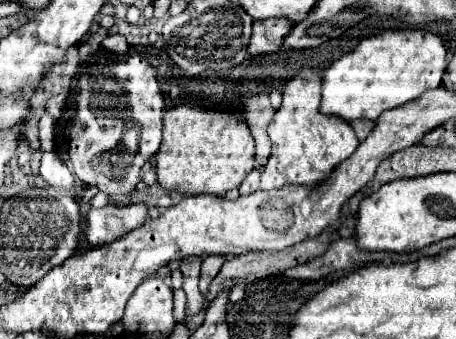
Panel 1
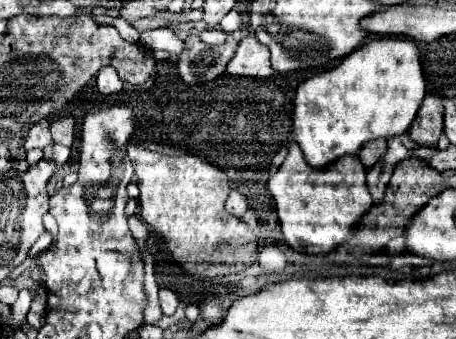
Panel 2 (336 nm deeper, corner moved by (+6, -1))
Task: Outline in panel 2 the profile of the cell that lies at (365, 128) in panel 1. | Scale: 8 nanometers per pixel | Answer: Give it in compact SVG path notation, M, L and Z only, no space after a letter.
M374 140L360 150L358 158L366 168L372 168L384 156L384 152L386 152L386 140Z

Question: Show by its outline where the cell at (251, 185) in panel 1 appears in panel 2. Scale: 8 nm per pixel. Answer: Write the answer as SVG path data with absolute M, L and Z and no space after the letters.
M232 189L228 200L226 200L226 212L234 214L236 218L242 218L242 214L248 210L247 199L237 189Z

